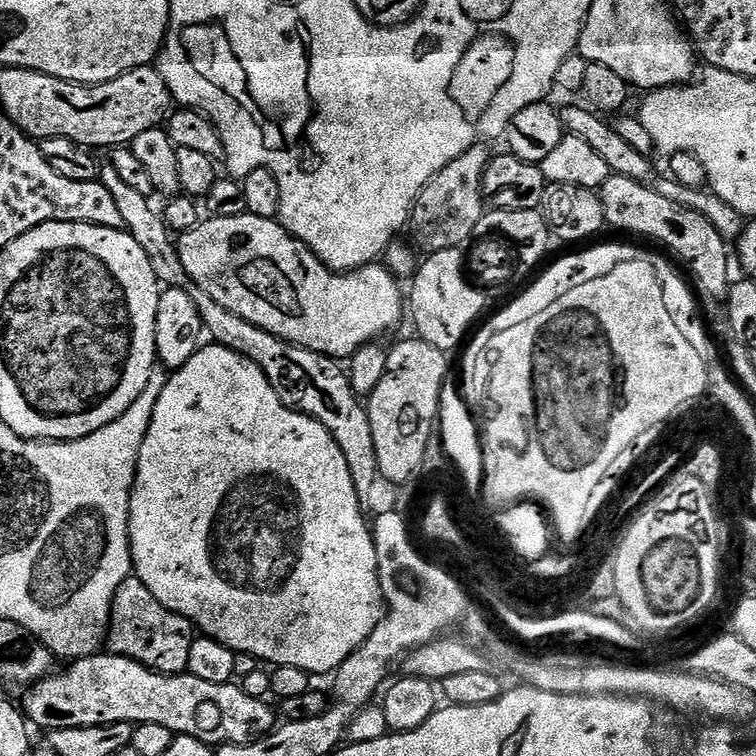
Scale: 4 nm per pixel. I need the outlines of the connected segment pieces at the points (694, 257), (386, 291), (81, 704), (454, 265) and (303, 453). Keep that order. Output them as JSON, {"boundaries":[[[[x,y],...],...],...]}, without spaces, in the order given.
{"boundaries":[[[[615,174],[609,176],[608,181],[598,189],[598,195],[602,202],[604,222],[609,229],[617,228],[620,232],[633,232],[636,236],[657,240],[692,271],[691,279],[694,284],[696,279],[695,287],[701,293],[704,291],[712,300],[723,301],[727,297],[730,287],[730,244],[722,234],[718,234],[718,230],[714,230],[714,226],[706,217],[662,198],[662,194],[658,194],[655,187],[639,184]]],[[[247,214],[238,218],[204,218],[194,230],[183,233],[178,240],[178,251],[182,266],[186,266],[186,274],[190,274],[190,278],[202,290],[206,290],[206,294],[210,294],[210,298],[214,298],[214,302],[218,302],[218,306],[226,306],[226,310],[230,310],[230,314],[238,314],[238,318],[246,318],[246,322],[250,322],[254,326],[258,326],[262,330],[266,330],[270,334],[274,334],[280,340],[284,340],[287,344],[297,344],[303,348],[309,348],[315,352],[321,352],[323,356],[331,356],[333,358],[351,358],[363,344],[371,344],[381,339],[383,332],[388,332],[400,320],[400,315],[406,312],[406,296],[400,293],[401,281],[388,270],[387,267],[381,266],[379,263],[373,262],[367,264],[364,268],[353,270],[351,272],[333,272],[332,269],[325,266],[321,260],[316,257],[309,248],[298,238],[294,238],[286,229],[279,219],[271,220],[270,218],[258,218],[257,216],[249,216]]],[[[83,656],[67,665],[65,672],[53,671],[23,693],[22,711],[43,730],[106,726],[126,722],[166,726],[173,734],[193,736],[209,746],[255,744],[277,727],[278,716],[268,702],[250,698],[243,687],[202,682],[187,674],[166,676],[153,672],[125,656]]],[[[460,248],[431,253],[425,259],[428,261],[425,264],[423,261],[417,267],[410,280],[410,316],[412,312],[412,320],[416,323],[415,335],[430,346],[441,348],[445,354],[451,353],[451,348],[458,347],[460,343],[465,343],[469,335],[468,327],[479,318],[480,311],[485,311],[486,308],[478,295],[478,287],[468,285],[468,280],[464,277],[462,253]]],[[[215,342],[205,343],[186,362],[169,375],[168,384],[158,394],[158,406],[150,418],[150,430],[142,442],[142,450],[136,463],[136,477],[130,498],[128,537],[132,547],[132,571],[142,586],[174,614],[186,618],[203,635],[222,642],[233,652],[250,654],[258,662],[264,660],[271,666],[294,666],[298,670],[335,673],[354,650],[362,646],[374,634],[378,622],[386,615],[384,594],[380,591],[380,571],[376,547],[372,541],[369,521],[364,521],[362,501],[354,490],[350,478],[350,466],[338,450],[338,442],[314,418],[295,412],[274,394],[266,374],[254,362],[242,354]]]]}

